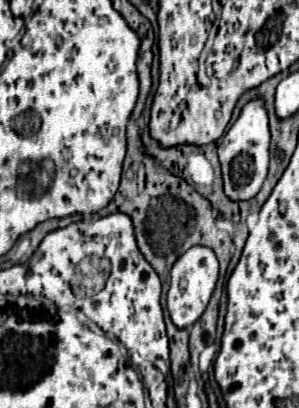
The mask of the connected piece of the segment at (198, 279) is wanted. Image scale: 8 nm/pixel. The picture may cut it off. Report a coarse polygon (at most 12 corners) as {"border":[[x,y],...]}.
{"border":[[191,247],[171,269],[167,309],[179,329],[211,299],[219,263]]}

